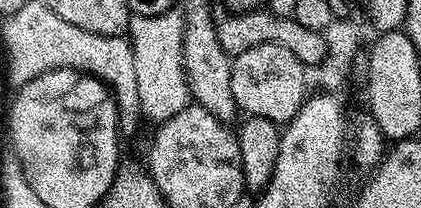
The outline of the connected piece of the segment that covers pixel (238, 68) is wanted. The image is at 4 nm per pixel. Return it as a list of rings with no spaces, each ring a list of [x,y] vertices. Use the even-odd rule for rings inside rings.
[[[263,44],[246,50],[246,54],[232,60],[232,89],[237,109],[248,116],[266,118],[277,126],[287,125],[306,99],[304,68],[305,65],[281,44]]]

